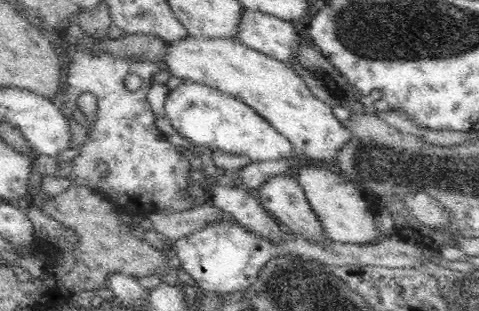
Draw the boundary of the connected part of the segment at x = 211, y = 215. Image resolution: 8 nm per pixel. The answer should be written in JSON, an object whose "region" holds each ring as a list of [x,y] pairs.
{"region":[[[204,203],[174,214],[162,214],[161,212],[150,212],[146,218],[151,221],[156,233],[166,236],[169,244],[179,241],[180,238],[189,236],[200,231],[204,226],[221,220],[222,222],[237,222],[231,213]]]}

